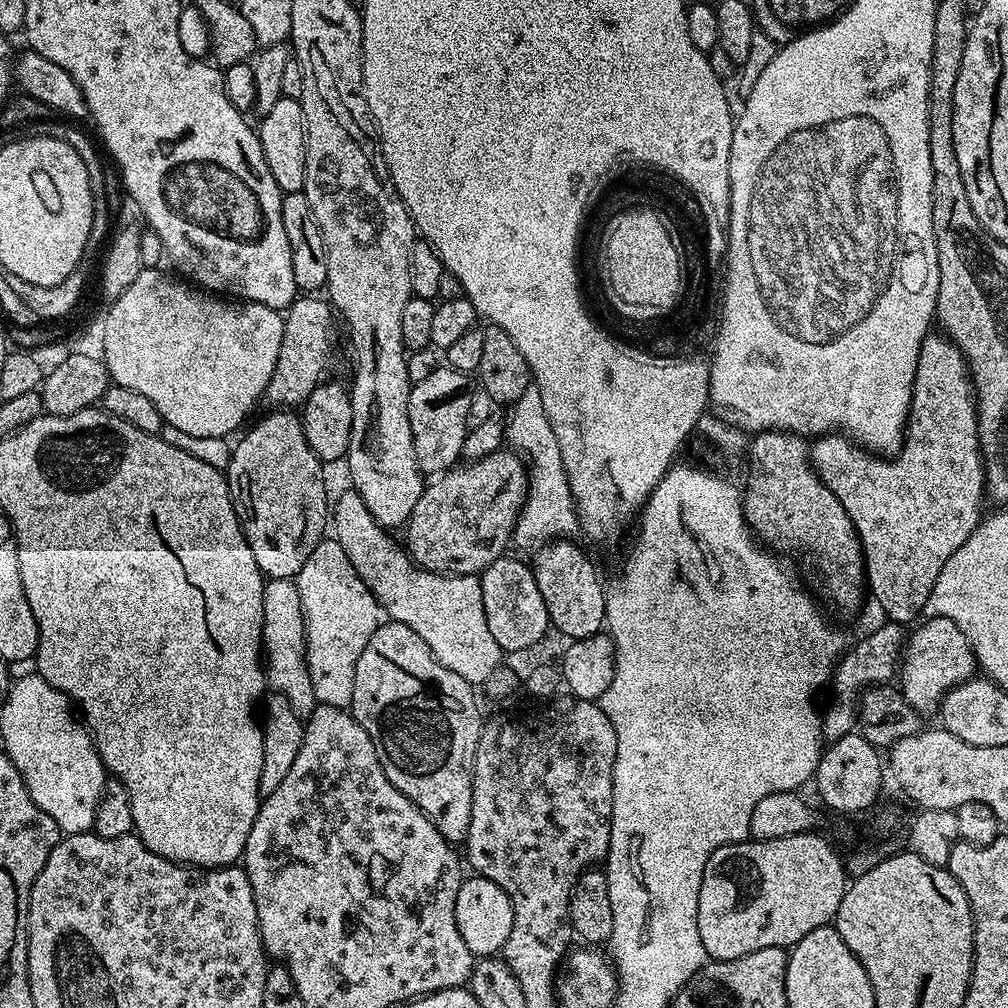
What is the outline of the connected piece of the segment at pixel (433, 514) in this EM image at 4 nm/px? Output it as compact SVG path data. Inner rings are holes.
M503 448L463 466L443 473L435 479L438 481L431 481L425 487L406 525L406 548L410 558L421 568L437 574L479 575L487 569L507 551L506 546L513 539L517 518L528 496L529 471L525 461L515 451Z

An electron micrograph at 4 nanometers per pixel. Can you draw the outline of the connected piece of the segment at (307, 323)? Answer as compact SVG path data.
M304 294L293 300L284 316L284 341L268 383L266 400L280 410L299 409L317 386L322 383L324 363L336 340L334 309L327 299L316 294Z

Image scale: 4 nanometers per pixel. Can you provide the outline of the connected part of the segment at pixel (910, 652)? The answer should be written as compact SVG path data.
M931 616L909 635L898 670L898 687L908 705L924 714L937 709L955 685L971 679L977 671L976 655L966 634L950 618Z

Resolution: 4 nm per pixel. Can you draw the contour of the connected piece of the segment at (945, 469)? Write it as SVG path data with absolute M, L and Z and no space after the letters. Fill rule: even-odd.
M929 334L922 342L904 445L895 456L877 456L843 434L813 439L810 455L818 478L826 490L842 502L842 510L846 510L860 536L860 545L864 547L866 588L871 599L872 596L876 599L877 606L888 615L885 617L891 623L908 626L916 615L924 612L938 582L938 574L942 574L942 566L946 566L954 550L974 534L986 512L984 455L980 453L976 398L967 360L943 334Z

